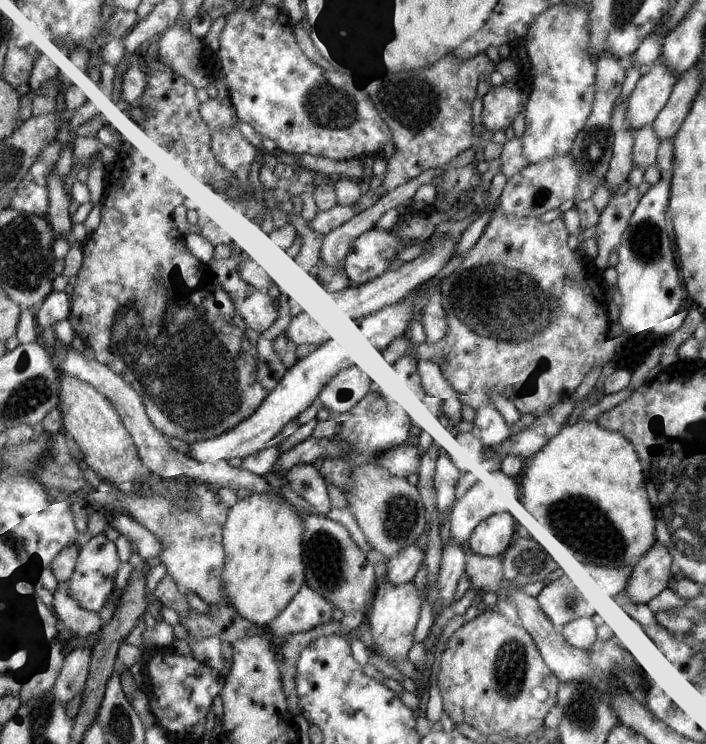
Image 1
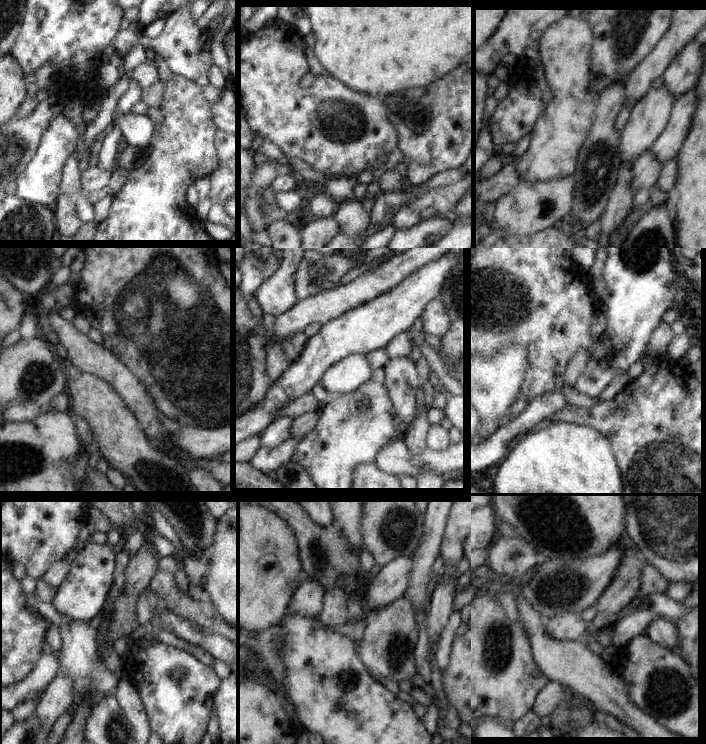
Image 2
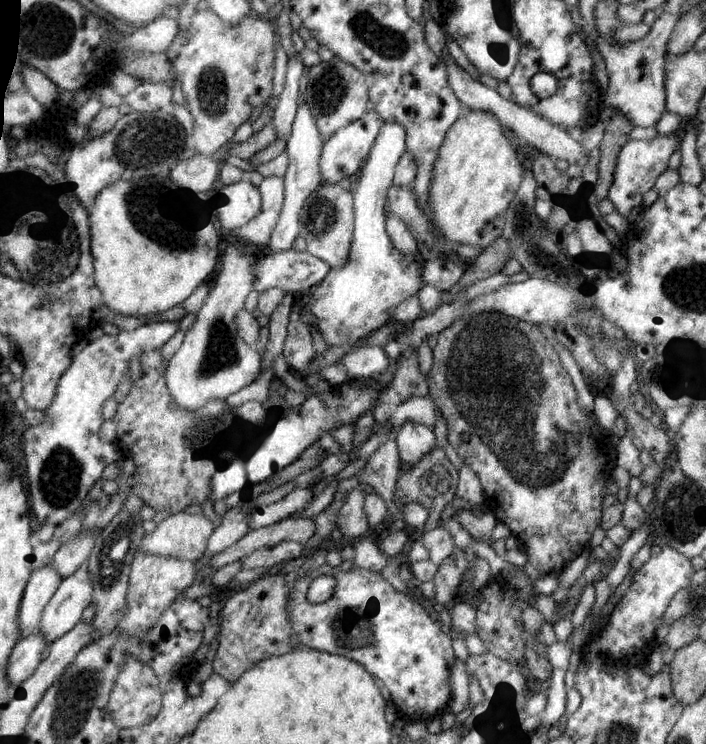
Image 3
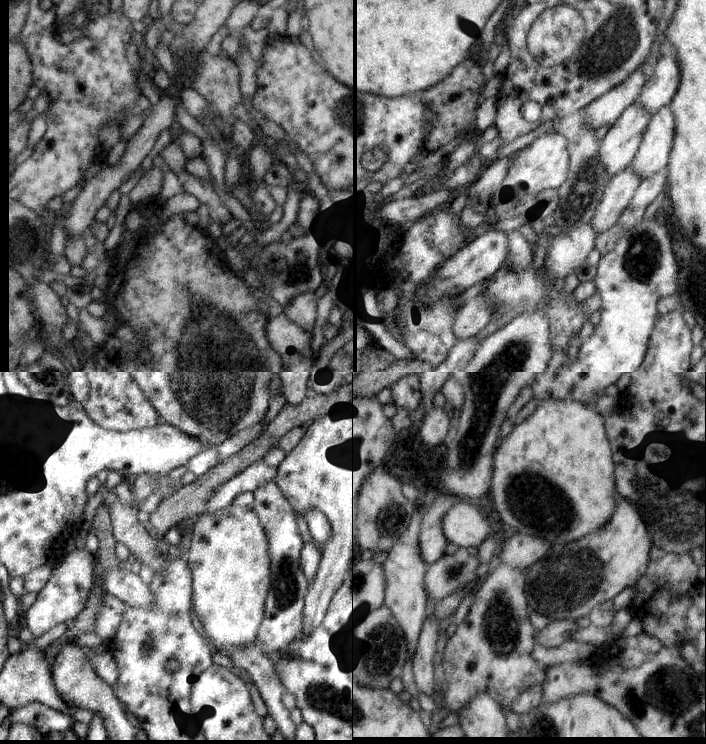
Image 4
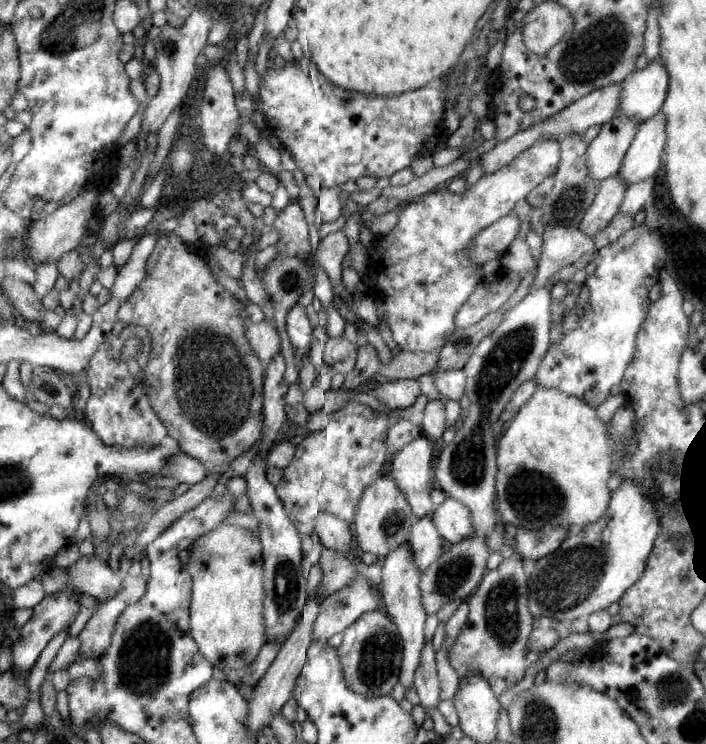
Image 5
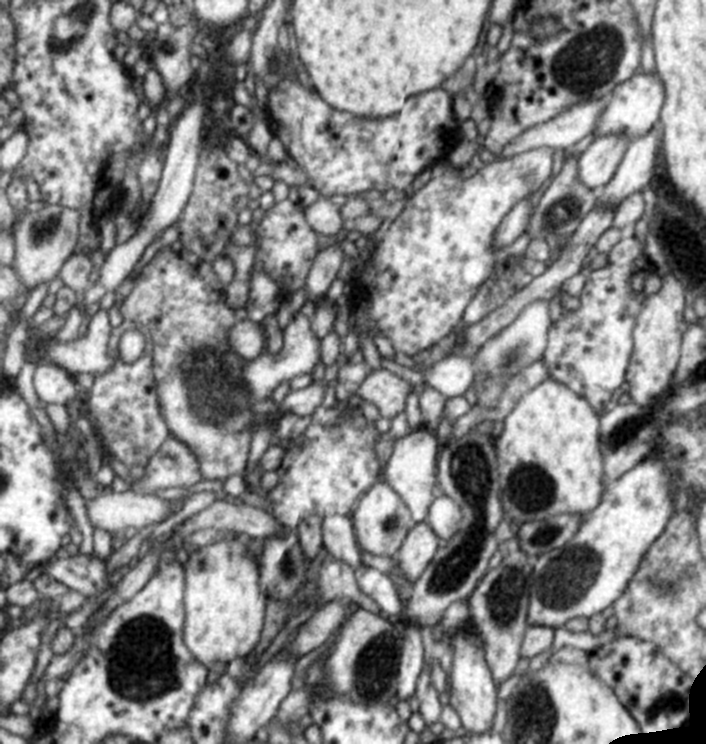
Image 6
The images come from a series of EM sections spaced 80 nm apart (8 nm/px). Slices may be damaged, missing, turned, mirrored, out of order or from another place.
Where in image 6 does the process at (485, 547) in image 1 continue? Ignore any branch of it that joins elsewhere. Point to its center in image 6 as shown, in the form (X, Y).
(446, 517)

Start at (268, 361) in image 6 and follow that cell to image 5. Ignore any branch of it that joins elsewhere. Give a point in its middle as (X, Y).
(300, 327)

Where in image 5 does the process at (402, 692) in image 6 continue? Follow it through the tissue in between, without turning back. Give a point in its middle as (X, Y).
(403, 600)

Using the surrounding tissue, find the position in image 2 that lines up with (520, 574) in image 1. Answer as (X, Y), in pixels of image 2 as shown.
(507, 566)

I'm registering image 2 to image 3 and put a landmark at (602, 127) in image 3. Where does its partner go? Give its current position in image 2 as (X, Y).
(116, 633)

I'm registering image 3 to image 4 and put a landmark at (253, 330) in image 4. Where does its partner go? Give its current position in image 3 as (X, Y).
(459, 418)

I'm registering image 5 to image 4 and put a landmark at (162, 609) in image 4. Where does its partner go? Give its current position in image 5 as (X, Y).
(164, 620)

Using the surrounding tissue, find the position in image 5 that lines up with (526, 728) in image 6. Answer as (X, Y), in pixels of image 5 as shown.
(524, 728)

